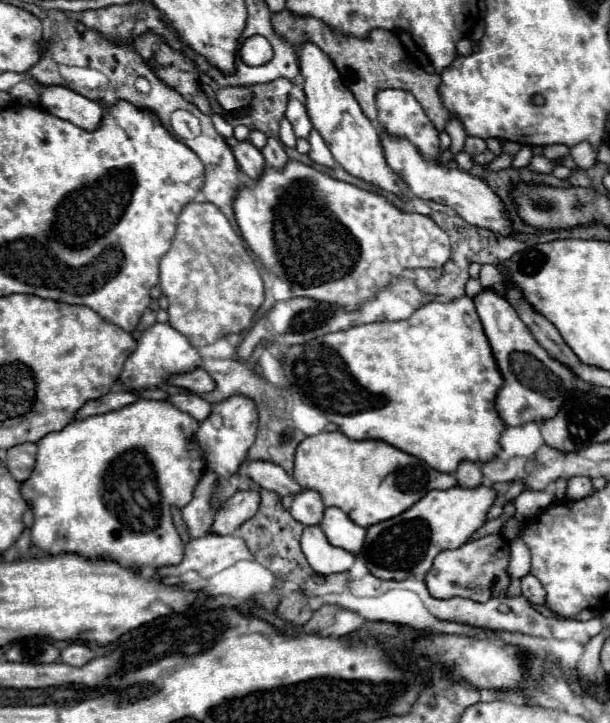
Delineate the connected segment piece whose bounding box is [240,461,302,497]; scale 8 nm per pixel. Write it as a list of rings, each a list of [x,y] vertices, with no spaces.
[[[244,461],[240,473],[248,475],[256,485],[268,491],[276,491],[280,497],[292,497],[302,491],[302,487],[280,467],[266,461]]]

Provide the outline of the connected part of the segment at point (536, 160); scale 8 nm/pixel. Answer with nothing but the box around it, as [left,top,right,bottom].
[530,155,558,173]

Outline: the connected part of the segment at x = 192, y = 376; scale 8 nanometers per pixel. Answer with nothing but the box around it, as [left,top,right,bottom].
[170,369,216,395]

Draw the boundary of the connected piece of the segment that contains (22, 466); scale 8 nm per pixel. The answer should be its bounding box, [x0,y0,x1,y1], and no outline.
[6,443,36,483]

